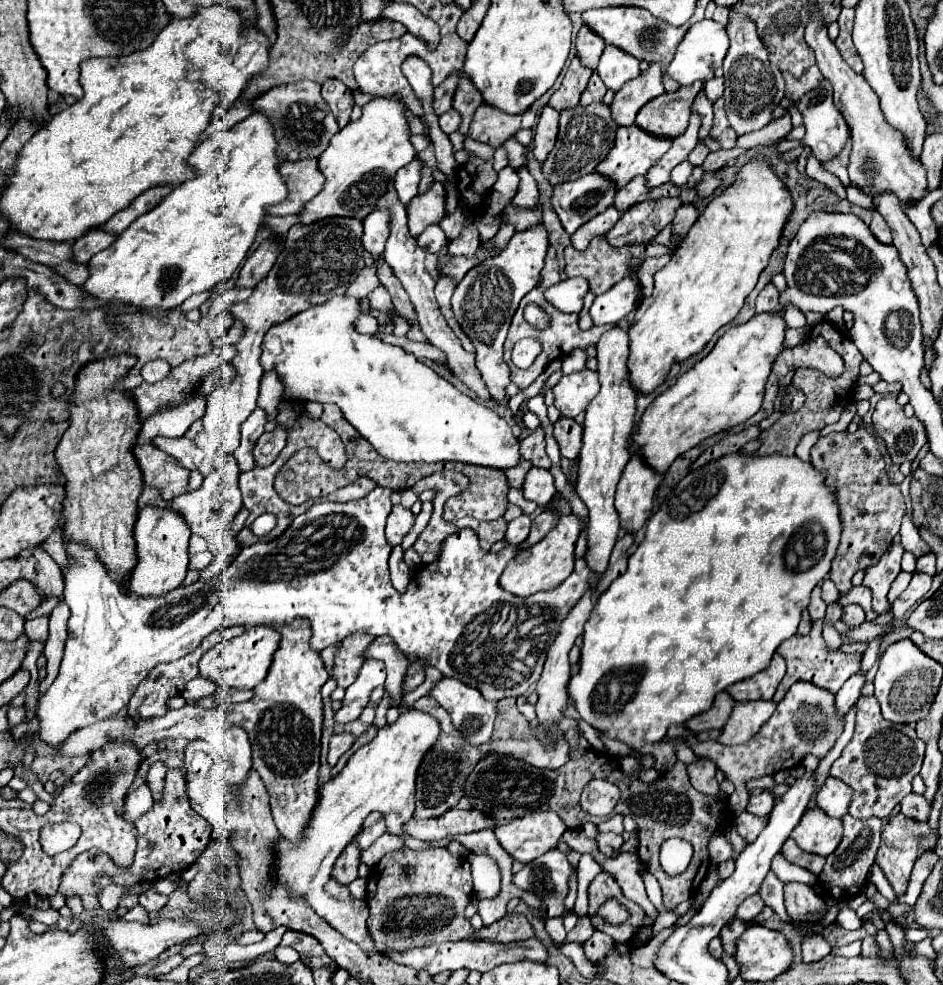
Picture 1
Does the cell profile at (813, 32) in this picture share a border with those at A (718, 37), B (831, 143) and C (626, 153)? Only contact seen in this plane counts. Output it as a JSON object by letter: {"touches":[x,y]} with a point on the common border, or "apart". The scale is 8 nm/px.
{"A":"apart","B":{"touches":[838,109]},"C":"apart"}

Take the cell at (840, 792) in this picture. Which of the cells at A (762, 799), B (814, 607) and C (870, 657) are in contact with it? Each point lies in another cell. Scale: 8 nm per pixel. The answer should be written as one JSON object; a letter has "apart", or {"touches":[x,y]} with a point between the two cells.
{"A":"apart","B":"apart","C":"apart"}

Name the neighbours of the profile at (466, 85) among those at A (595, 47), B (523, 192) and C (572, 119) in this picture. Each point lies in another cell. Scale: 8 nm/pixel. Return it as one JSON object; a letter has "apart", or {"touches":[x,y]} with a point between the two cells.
{"A":"apart","B":"apart","C":"apart"}

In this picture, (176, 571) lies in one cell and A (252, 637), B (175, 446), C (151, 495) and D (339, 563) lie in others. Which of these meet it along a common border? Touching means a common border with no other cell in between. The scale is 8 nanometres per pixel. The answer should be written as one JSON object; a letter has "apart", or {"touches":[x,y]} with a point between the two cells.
{"A":"apart","B":"apart","C":{"touches":[153,506]},"D":{"touches":[151,595]}}

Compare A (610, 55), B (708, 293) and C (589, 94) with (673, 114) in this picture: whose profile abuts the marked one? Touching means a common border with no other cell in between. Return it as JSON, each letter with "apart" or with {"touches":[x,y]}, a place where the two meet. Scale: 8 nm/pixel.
{"A":"apart","B":"apart","C":"apart"}

